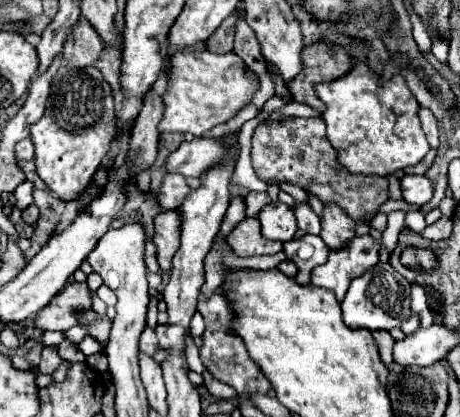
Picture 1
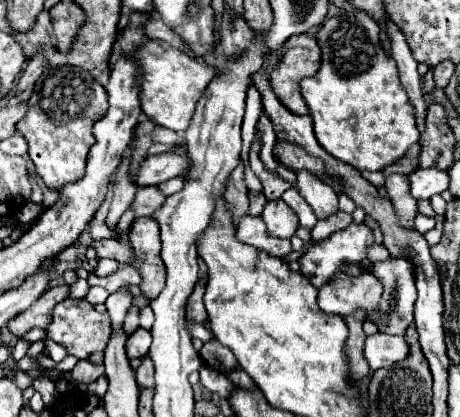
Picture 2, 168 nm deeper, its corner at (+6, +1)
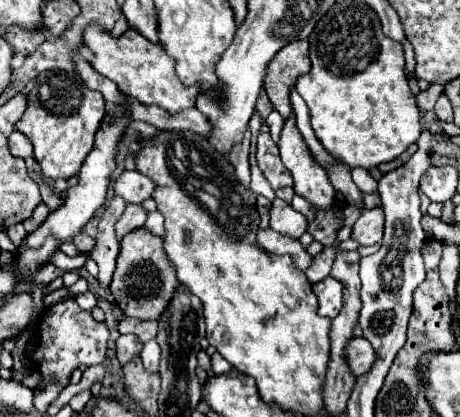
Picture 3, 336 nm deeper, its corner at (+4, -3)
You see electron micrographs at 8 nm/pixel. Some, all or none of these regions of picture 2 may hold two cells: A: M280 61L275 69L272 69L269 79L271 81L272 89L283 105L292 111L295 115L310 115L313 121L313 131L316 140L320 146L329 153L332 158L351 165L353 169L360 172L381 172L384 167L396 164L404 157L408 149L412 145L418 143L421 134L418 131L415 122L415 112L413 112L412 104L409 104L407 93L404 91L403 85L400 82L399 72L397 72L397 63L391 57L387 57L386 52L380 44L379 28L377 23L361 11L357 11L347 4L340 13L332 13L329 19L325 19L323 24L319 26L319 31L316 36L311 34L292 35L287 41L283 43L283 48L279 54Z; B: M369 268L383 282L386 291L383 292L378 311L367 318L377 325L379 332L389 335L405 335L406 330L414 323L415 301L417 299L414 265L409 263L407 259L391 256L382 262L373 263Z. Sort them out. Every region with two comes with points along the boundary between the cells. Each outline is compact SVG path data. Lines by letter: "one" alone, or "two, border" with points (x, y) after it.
A: two, border (316, 36), (321, 53), (321, 65), (314, 76), (305, 77), (298, 85), (309, 114)
B: one

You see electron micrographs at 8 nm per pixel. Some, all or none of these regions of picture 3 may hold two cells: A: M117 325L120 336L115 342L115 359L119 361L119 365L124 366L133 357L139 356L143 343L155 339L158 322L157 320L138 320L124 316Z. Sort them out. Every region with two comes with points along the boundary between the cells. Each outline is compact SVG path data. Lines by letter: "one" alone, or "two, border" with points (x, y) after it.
A: two, border (120, 334), (132, 333), (142, 344)

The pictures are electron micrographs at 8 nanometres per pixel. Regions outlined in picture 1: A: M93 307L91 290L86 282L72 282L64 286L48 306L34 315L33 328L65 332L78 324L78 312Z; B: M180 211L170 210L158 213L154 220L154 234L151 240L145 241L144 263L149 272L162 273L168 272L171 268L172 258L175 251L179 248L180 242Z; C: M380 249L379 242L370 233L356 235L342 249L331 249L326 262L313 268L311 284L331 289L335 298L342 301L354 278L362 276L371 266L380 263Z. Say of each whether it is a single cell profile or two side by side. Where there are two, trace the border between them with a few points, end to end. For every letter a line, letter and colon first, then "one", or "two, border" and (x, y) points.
A: one
B: two, border (151, 239), (155, 247), (159, 272)
C: one

